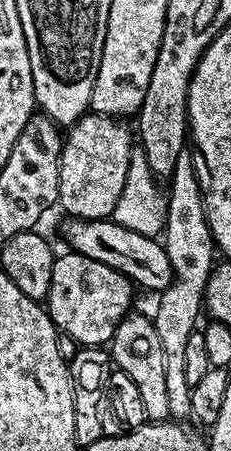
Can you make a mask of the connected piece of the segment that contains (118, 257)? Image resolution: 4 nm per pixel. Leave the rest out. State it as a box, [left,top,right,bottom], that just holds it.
[63,217,175,292]

